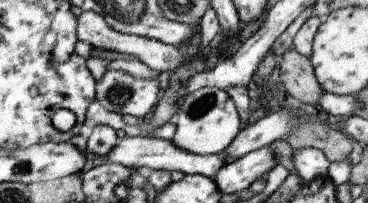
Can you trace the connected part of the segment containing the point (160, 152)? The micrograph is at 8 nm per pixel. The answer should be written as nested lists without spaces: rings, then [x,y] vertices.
[[[121,135],[119,143],[107,154],[110,164],[118,164],[131,169],[140,166],[149,166],[152,170],[164,169],[172,172],[183,172],[185,175],[202,175],[213,179],[214,175],[226,163],[225,150],[215,155],[195,155],[178,148],[168,139],[157,139],[156,137],[128,137]]]

